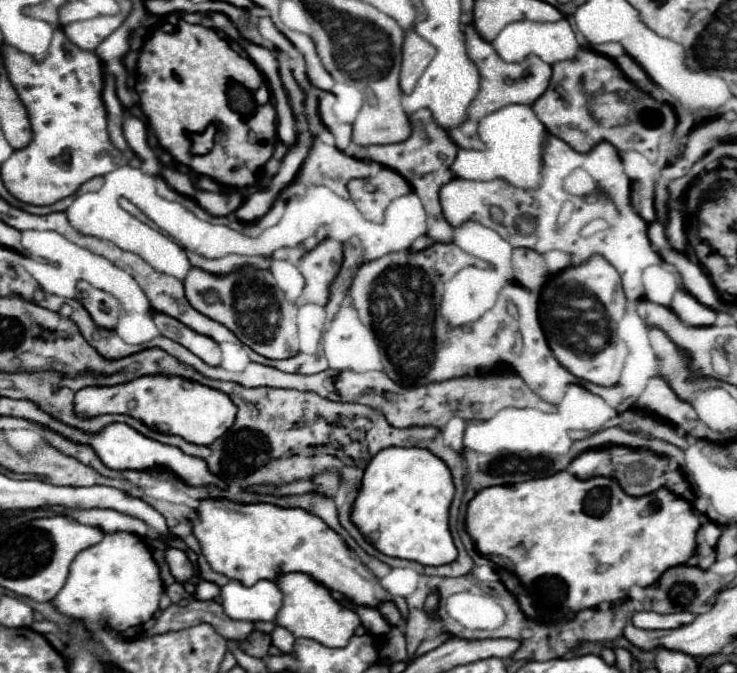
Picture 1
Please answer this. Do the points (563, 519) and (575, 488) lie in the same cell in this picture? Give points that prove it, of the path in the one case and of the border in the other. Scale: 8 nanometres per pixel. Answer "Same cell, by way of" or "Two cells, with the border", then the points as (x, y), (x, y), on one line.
Same cell, by way of (562, 516)

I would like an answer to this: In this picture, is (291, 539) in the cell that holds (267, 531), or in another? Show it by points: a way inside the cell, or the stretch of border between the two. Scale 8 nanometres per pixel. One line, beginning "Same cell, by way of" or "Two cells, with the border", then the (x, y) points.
Same cell, by way of (285, 537)

